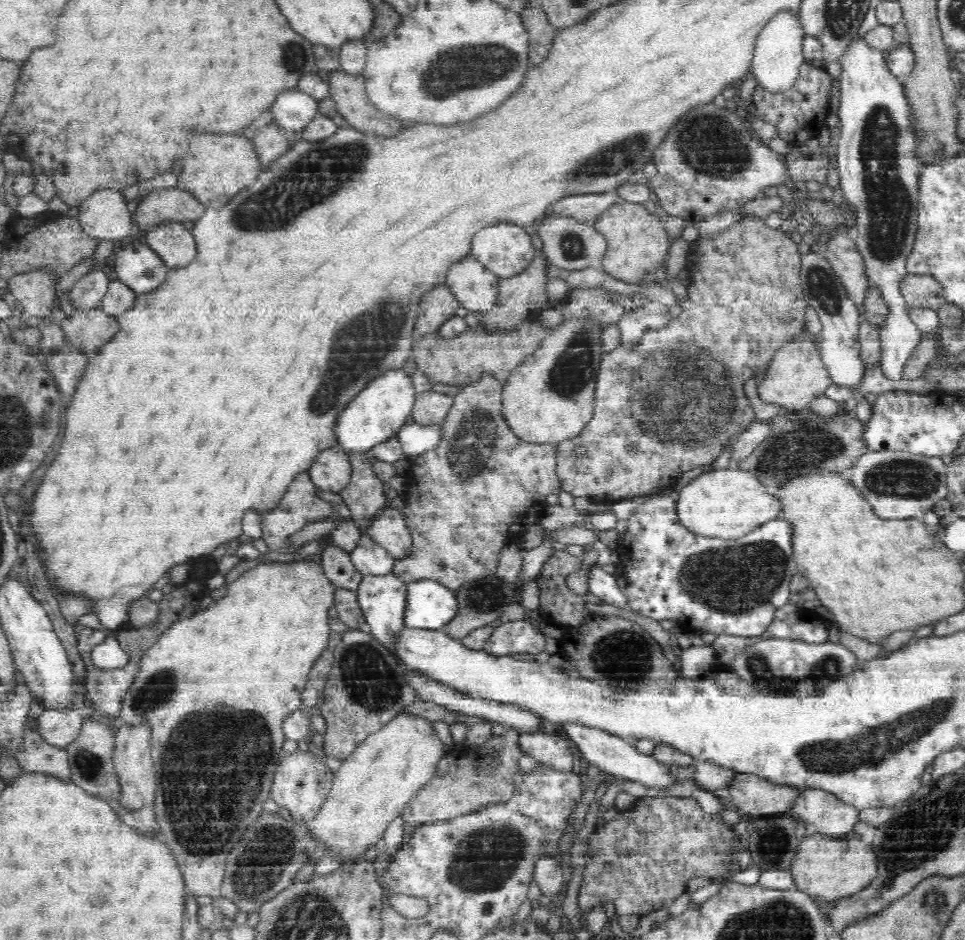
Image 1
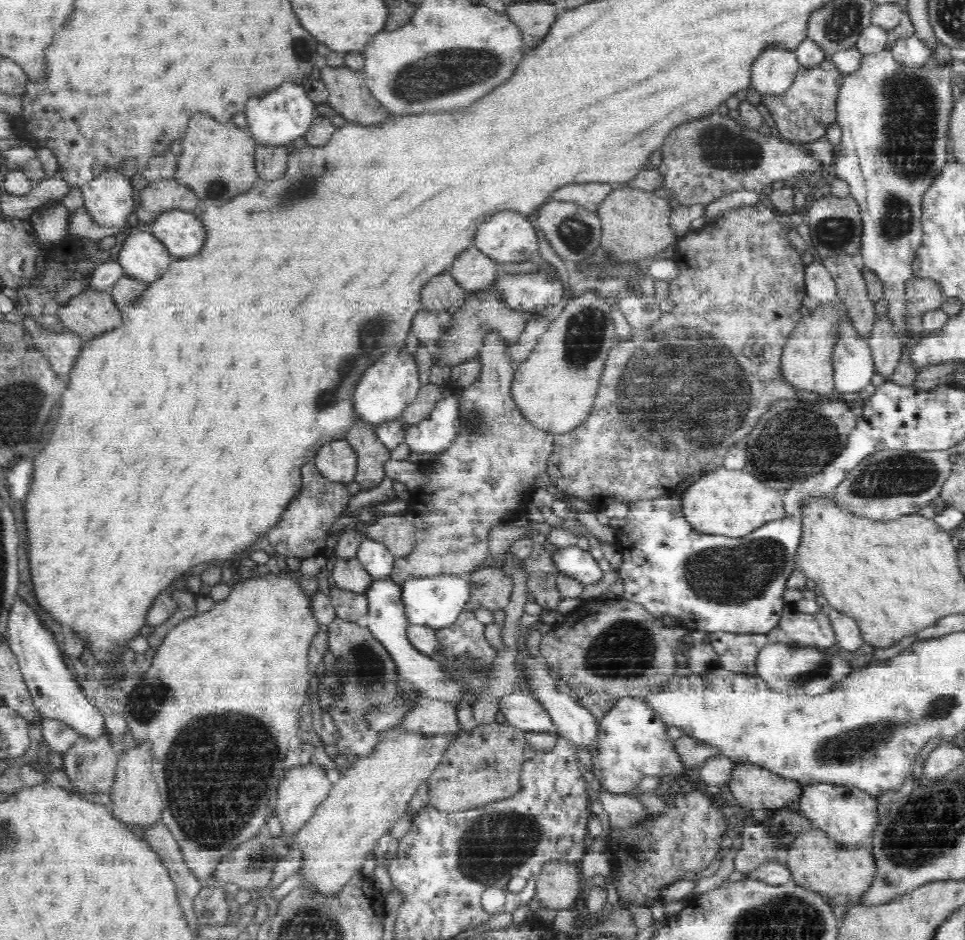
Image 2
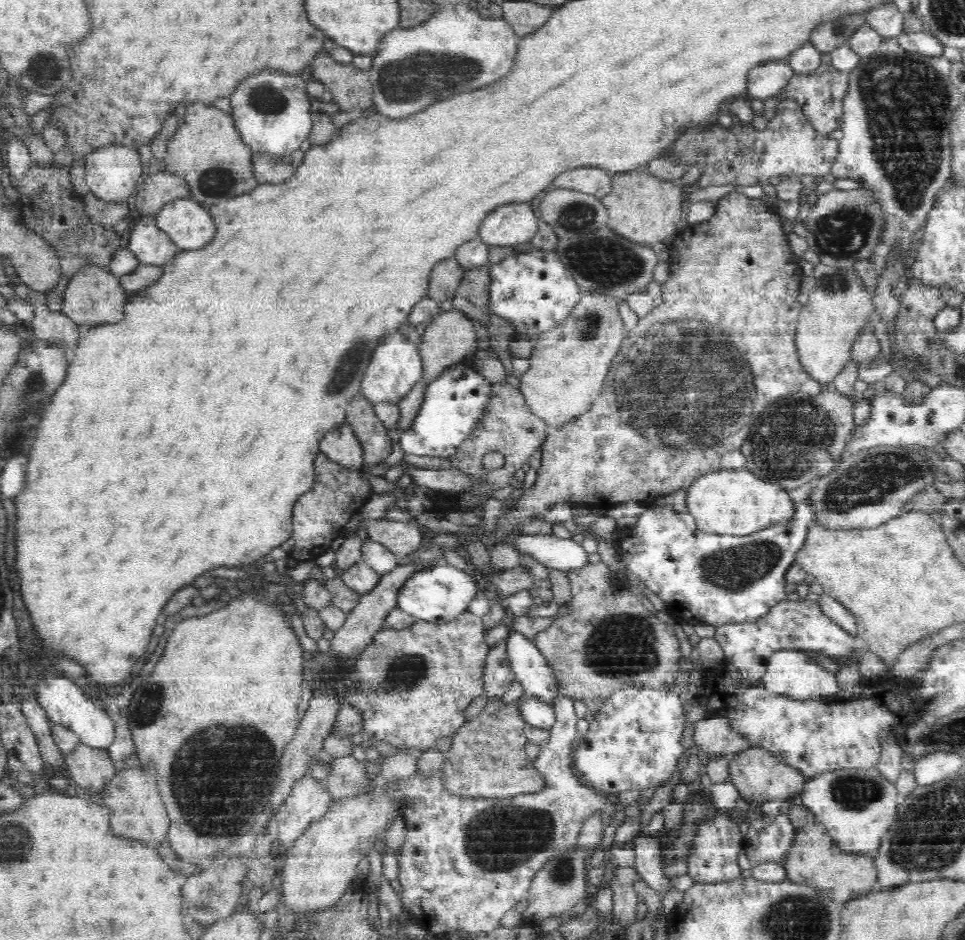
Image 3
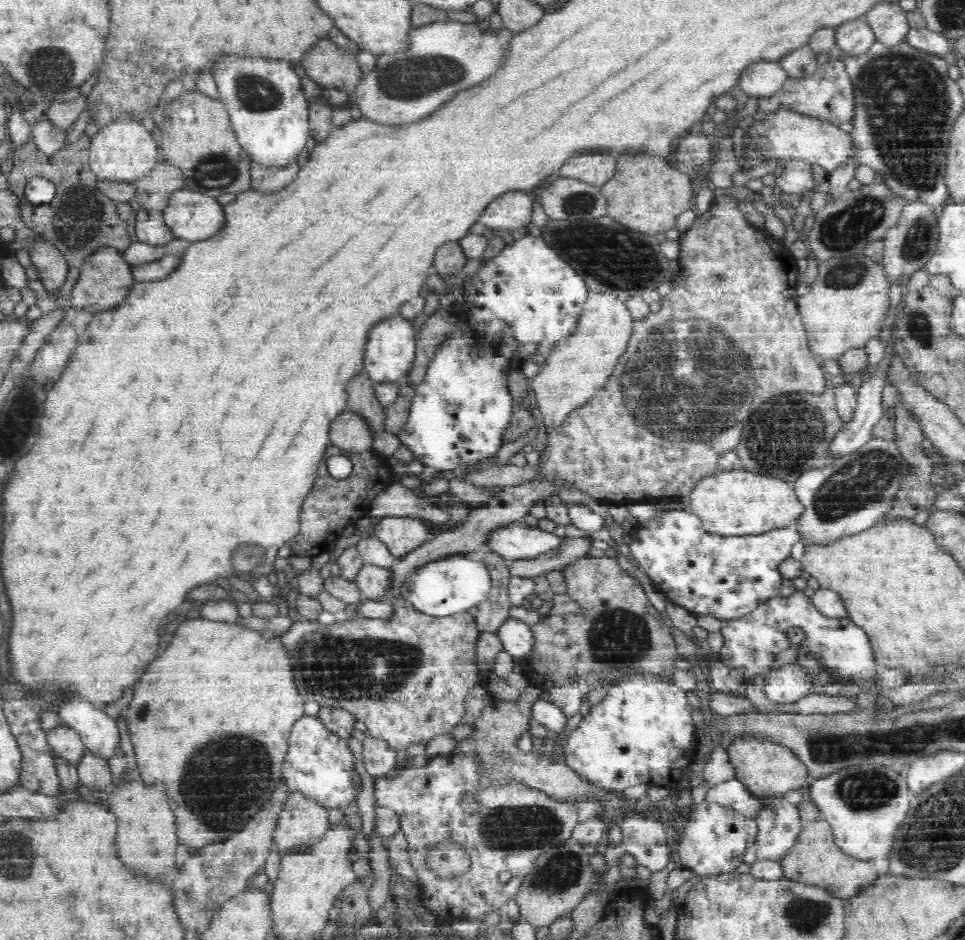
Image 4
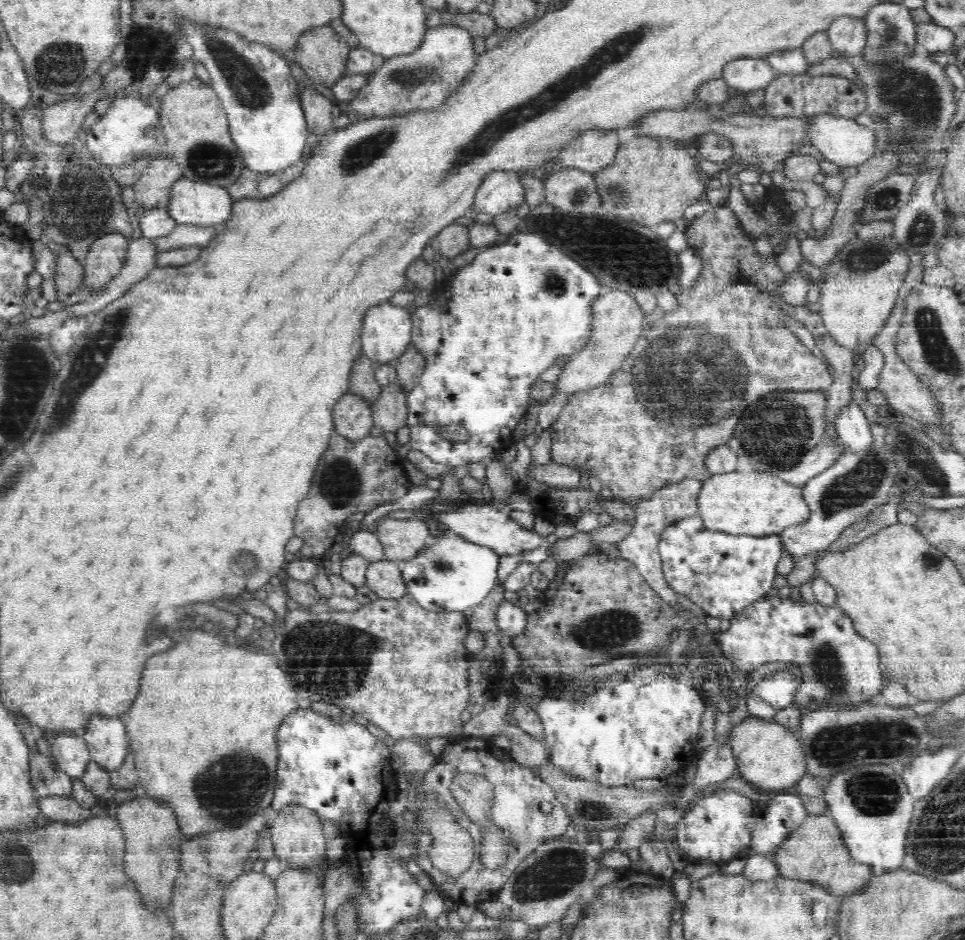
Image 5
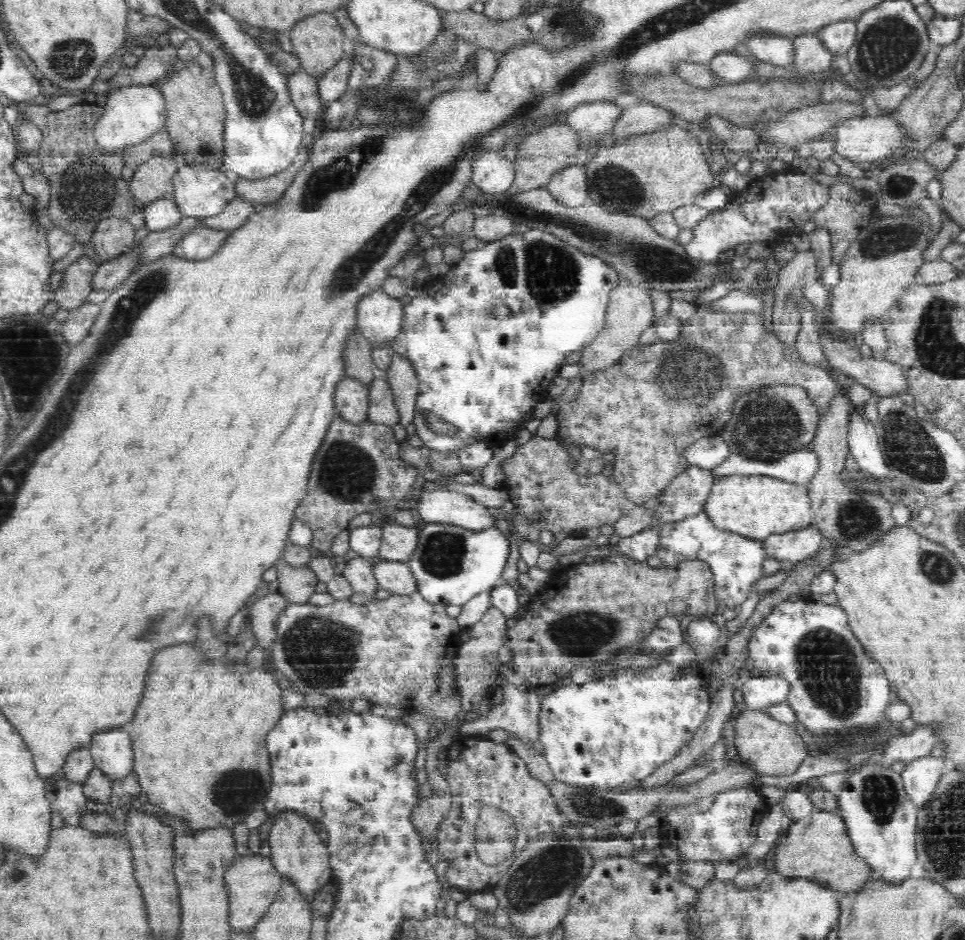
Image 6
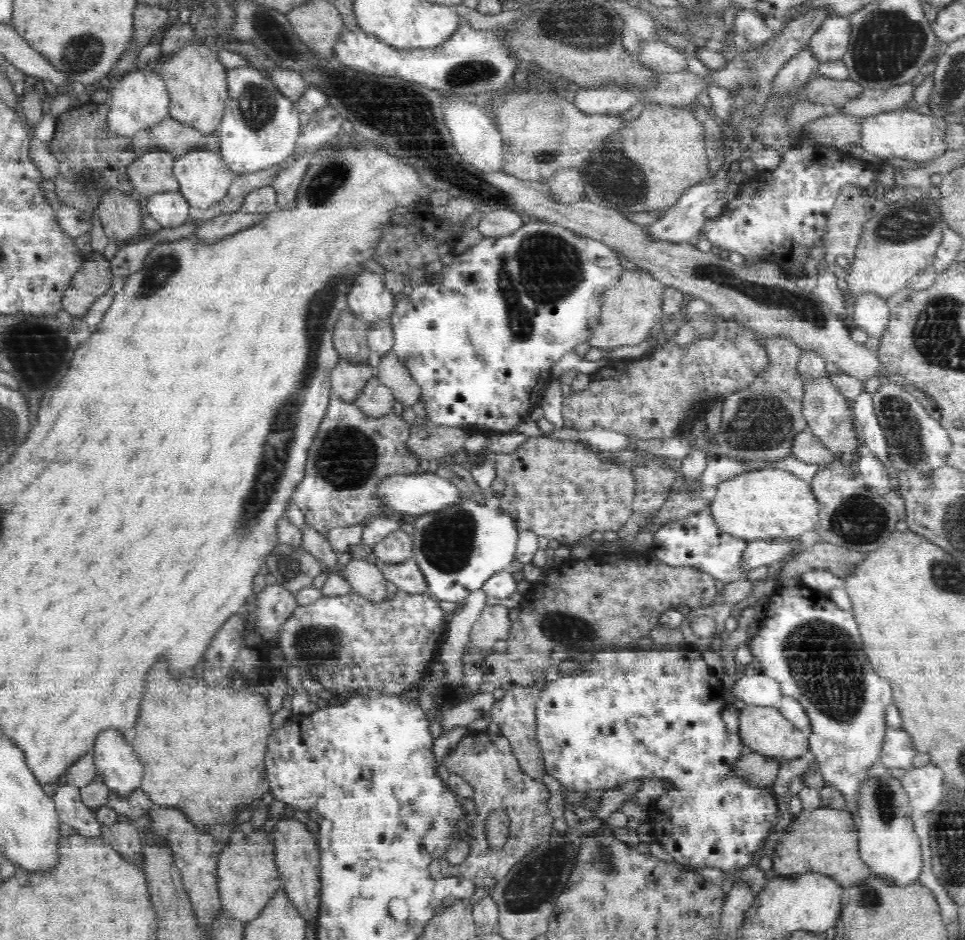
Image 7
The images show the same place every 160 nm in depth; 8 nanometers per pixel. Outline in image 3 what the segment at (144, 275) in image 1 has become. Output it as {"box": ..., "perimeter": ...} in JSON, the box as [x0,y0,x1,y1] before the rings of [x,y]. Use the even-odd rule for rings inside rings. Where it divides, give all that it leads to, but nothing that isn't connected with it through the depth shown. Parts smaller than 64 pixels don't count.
{"box":[127,221,179,266],"perimeter":[[[143,221],[131,230],[127,249],[138,257],[139,264],[163,266],[172,261],[179,248],[154,223]]]}

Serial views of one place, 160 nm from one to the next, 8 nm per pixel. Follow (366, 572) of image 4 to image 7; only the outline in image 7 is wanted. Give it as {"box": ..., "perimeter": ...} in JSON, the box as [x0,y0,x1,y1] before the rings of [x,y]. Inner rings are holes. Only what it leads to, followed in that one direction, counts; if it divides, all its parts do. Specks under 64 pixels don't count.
{"box":[376,558,427,594],"perimeter":[[[414,558],[405,560],[403,563],[388,564],[376,561],[376,566],[383,571],[384,578],[392,582],[406,593],[421,594],[427,589],[426,576]]]}

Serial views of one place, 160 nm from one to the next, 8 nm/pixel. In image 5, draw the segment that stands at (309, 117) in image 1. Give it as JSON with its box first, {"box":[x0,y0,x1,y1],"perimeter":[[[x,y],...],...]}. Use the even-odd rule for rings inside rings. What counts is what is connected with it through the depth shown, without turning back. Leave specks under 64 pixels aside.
{"box":[177,24,308,174],"perimeter":[[[177,24],[190,42],[197,62],[204,64],[210,85],[216,91],[229,123],[241,164],[257,174],[274,174],[298,162],[308,138],[299,88],[290,72],[289,57],[272,52],[268,46],[246,42],[230,30],[200,24]]]}

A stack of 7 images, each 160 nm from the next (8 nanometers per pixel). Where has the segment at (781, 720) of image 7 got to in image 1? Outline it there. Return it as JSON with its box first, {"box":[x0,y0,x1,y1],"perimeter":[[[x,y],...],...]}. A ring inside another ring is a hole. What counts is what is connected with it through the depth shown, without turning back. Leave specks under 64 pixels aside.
{"box":[729,773,803,814],"perimeter":[[[736,773],[729,784],[738,812],[741,814],[777,814],[791,811],[803,791],[795,786],[775,784],[755,773]]]}

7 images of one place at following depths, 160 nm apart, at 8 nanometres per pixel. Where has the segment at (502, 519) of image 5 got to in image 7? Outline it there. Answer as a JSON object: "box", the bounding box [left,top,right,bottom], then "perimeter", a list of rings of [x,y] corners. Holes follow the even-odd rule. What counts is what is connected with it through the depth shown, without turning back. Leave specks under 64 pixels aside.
{"box":[376,470,461,515],"perimeter":[[[433,470],[428,472],[417,472],[410,474],[393,474],[393,476],[382,478],[378,482],[376,497],[382,504],[388,504],[390,508],[404,512],[404,514],[422,515],[428,512],[440,512],[442,509],[448,509],[452,504],[459,504],[461,500],[461,492],[448,479],[440,478],[434,474]]]}

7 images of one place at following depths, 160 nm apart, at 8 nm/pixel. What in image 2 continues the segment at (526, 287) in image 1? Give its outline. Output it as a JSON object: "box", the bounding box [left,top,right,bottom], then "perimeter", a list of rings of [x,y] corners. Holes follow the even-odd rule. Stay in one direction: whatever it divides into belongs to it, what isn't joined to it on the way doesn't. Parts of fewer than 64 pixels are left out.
{"box":[438,288,526,367],"perimeter":[[[496,288],[477,291],[476,294],[470,294],[465,302],[460,306],[458,311],[450,316],[449,324],[445,331],[441,334],[440,346],[438,346],[438,356],[444,367],[454,367],[460,362],[466,362],[466,358],[474,358],[479,354],[479,350],[483,346],[483,338],[486,333],[494,331],[503,337],[507,346],[516,344],[522,332],[524,332],[526,318],[519,312],[509,310],[497,298]]]}

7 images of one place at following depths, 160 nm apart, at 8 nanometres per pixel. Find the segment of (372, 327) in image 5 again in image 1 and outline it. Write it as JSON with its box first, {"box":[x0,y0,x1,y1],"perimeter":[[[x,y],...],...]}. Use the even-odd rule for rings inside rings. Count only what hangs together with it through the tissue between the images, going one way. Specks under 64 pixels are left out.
{"box":[336,368,417,455],"perimeter":[[[400,368],[386,369],[365,385],[364,390],[339,414],[336,424],[338,446],[350,455],[369,452],[380,442],[397,436],[400,427],[409,421],[417,394],[411,375]]]}

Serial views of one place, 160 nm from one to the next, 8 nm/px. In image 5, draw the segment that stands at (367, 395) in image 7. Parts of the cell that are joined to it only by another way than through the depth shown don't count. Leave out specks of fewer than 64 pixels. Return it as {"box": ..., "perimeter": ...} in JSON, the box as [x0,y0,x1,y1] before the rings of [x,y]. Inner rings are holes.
{"box":[371,383,407,432],"perimeter":[[[397,383],[386,384],[380,390],[380,396],[371,404],[371,411],[373,414],[374,430],[386,432],[400,431],[400,428],[407,424],[407,394],[404,393],[404,390],[401,390]]]}

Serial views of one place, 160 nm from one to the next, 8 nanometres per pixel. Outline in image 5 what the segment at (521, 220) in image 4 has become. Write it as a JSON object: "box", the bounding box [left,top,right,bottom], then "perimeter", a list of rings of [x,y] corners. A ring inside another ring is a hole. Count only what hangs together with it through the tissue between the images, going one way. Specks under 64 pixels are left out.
{"box":[473,172,524,214],"perimeter":[[[492,172],[481,178],[480,188],[476,192],[473,208],[476,212],[504,214],[512,208],[518,208],[524,202],[524,186],[520,176],[514,172]]]}

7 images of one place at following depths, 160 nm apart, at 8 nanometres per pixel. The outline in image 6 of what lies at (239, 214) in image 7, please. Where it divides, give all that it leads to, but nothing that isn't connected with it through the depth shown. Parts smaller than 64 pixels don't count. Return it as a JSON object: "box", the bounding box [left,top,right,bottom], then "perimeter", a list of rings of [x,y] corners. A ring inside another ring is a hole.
{"box":[172,226,230,260],"perimeter":[[[198,226],[179,239],[172,254],[186,257],[188,260],[203,260],[213,256],[224,239],[230,234],[228,230],[204,228]]]}

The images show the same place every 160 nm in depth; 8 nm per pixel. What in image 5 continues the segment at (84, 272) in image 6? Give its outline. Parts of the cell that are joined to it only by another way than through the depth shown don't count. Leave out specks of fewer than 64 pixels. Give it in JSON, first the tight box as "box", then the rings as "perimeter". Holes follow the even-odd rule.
{"box":[54,253,84,300],"perimeter":[[[69,253],[56,256],[55,262],[56,276],[54,277],[57,300],[68,298],[83,281],[84,267],[83,263],[76,260]]]}

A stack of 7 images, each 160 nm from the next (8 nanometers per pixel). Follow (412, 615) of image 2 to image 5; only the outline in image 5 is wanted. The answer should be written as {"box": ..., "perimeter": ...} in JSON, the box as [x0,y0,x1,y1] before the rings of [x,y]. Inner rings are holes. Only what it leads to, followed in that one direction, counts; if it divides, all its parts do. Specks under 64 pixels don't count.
{"box":[399,530,499,613],"perimeter":[[[442,530],[415,557],[399,561],[407,594],[432,613],[459,612],[480,605],[497,584],[499,553],[486,545],[473,544],[459,535]]]}

